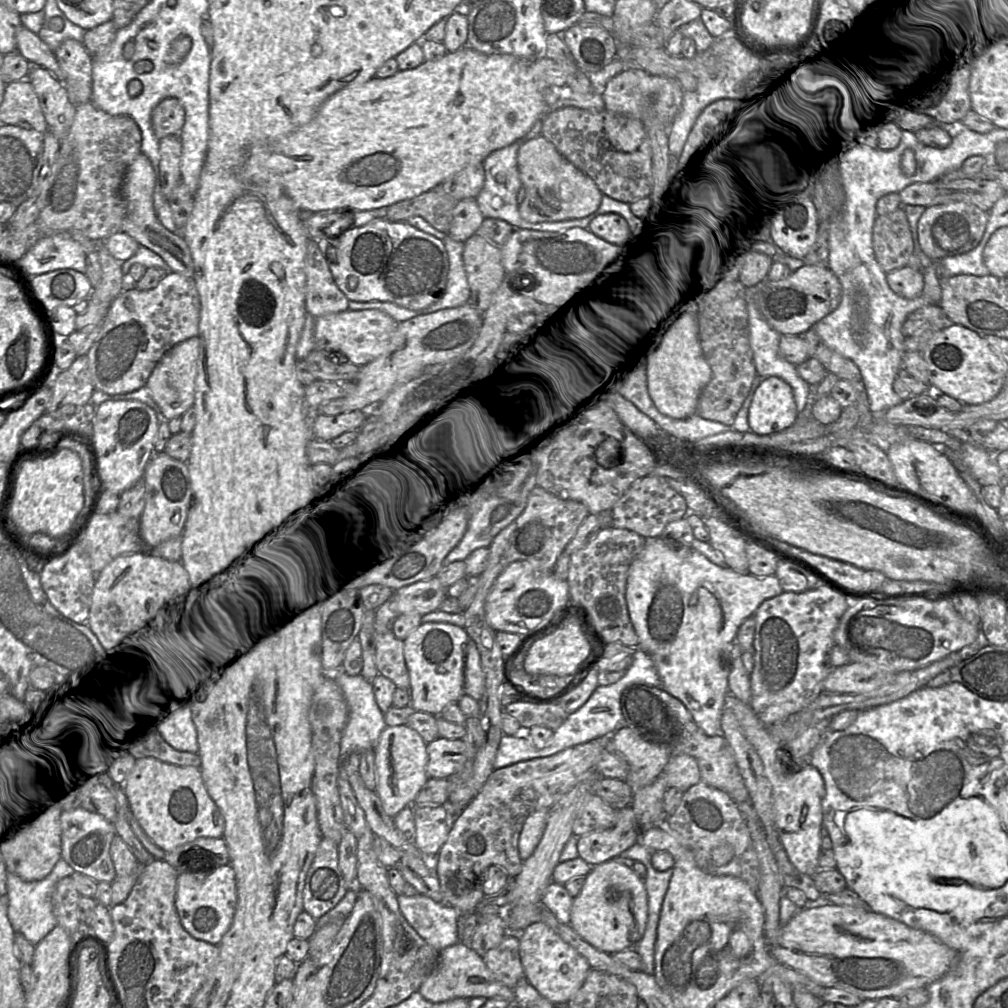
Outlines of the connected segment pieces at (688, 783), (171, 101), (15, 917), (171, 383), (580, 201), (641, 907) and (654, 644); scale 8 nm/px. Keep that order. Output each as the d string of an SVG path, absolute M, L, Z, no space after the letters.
M687 754L671 757L663 769L662 775L667 788L675 787L683 792L701 781L696 759Z
M167 97L152 111L151 121L156 137L179 135L185 123L185 110L179 99Z
M61 857L51 873L39 881L25 881L7 872L8 919L15 933L22 934L33 945L37 945L58 924L52 908L52 894L56 884L76 871Z
M197 335L173 346L150 374L145 386L161 410L162 421L182 417L193 406L199 353L200 338Z
M539 135L522 144L517 162L522 186L526 191L519 205L522 219L531 223L582 219L599 209L604 195L595 182L565 159L544 136Z
M615 858L596 866L586 876L571 907L570 925L585 941L613 954L633 948L643 937L648 922L648 896L644 880Z
M661 537L645 539L646 542L642 550L635 557L629 568L625 591L628 614L639 639L639 648L643 649L653 660L661 679L663 689L686 706L698 727L708 736L722 736L721 718L725 708L725 698L729 692L728 676L731 667L730 652L736 639L737 631L745 619L754 616L758 607L765 600L776 597L784 591L775 575L756 577L751 574L737 573L730 568L714 565L691 546L668 545Z

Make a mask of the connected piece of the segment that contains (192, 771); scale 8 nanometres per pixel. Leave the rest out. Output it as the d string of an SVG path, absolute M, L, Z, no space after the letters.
M141 756L134 759L123 790L141 828L165 853L197 838L223 837L224 818L206 790L200 768L177 766Z

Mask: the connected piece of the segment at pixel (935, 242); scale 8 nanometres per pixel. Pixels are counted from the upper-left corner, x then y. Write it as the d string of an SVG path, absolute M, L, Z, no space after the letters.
M963 201L926 207L917 225L919 249L932 261L969 252L981 240L987 219L986 211Z

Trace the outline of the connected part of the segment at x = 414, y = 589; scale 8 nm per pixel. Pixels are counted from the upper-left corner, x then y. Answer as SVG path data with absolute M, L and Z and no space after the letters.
M432 577L394 591L392 599L399 614L418 613L423 616L439 610L446 595L447 587L437 577Z

